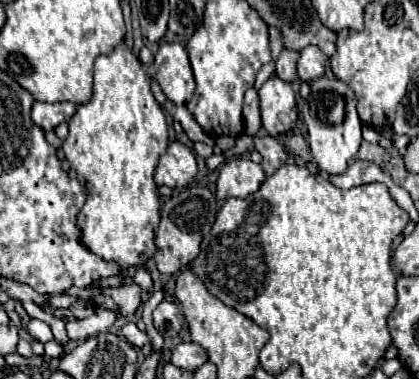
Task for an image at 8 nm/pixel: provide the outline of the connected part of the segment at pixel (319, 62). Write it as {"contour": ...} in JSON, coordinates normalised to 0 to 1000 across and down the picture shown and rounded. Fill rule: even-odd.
{"contour":[[[737,119],[718,135],[714,166],[709,166],[709,193],[718,214],[742,214],[757,208],[776,193],[776,166],[780,150],[766,140],[766,129],[757,129],[752,119]]]}

